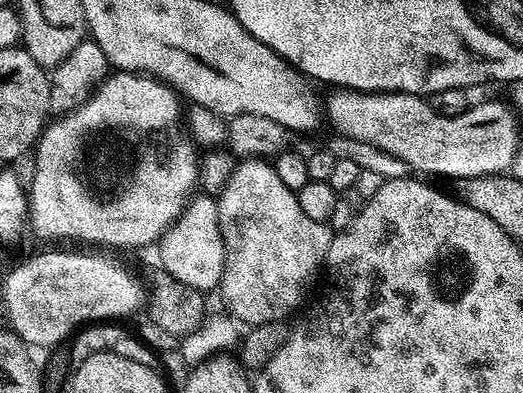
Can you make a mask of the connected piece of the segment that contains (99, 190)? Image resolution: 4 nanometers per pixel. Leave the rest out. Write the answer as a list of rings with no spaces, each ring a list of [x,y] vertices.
[[[113,72],[105,81],[93,91],[85,102],[66,114],[54,117],[41,132],[37,145],[32,151],[33,179],[28,179],[27,193],[29,196],[29,225],[37,238],[42,238],[42,243],[57,244],[60,238],[66,238],[69,244],[84,244],[89,248],[105,248],[101,246],[114,246],[117,250],[137,250],[140,246],[152,247],[160,239],[165,230],[173,223],[185,209],[187,203],[194,197],[198,189],[198,163],[199,146],[191,137],[186,123],[183,121],[182,99],[172,86],[164,83],[159,78],[154,78],[144,72]]]

